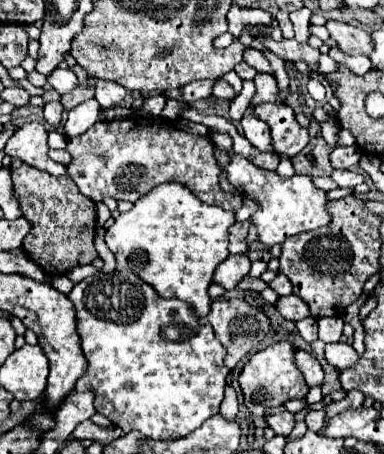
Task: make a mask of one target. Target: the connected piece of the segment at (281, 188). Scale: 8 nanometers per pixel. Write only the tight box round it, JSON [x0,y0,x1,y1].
[226,153,332,247]

